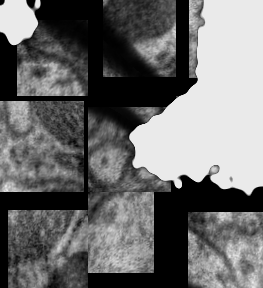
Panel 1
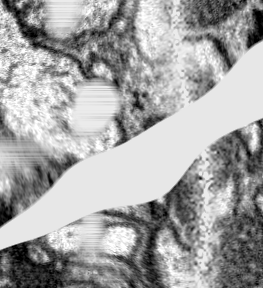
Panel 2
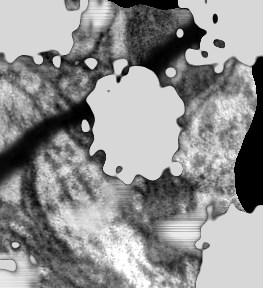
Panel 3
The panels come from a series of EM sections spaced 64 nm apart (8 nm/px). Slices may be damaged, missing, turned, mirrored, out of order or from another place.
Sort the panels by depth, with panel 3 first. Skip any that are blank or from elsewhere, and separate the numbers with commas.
3, 1, 2

